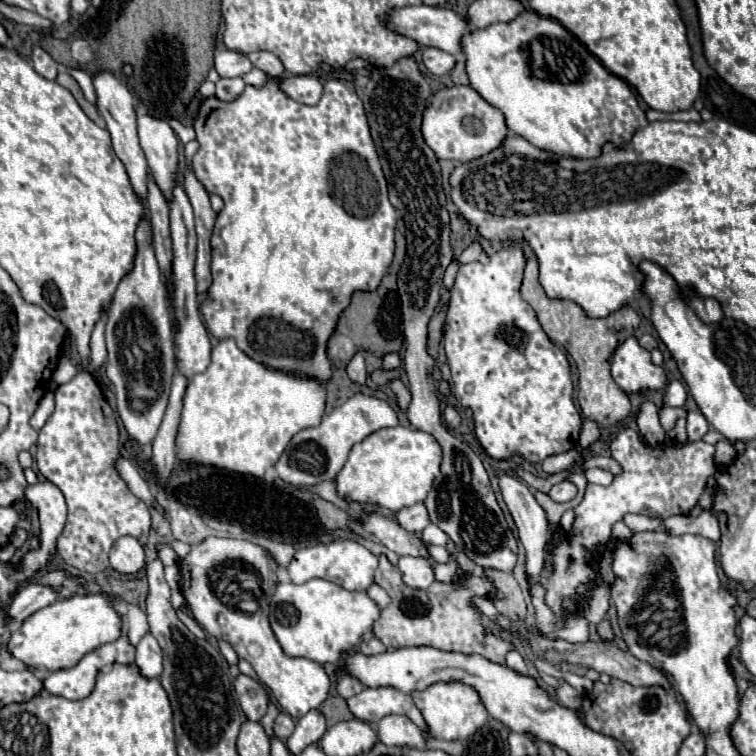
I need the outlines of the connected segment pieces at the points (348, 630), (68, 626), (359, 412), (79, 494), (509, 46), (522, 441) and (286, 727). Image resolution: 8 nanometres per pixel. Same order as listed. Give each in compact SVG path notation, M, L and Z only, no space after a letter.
M325 579L303 585L277 585L269 603L271 629L287 657L305 657L315 663L339 663L345 649L355 649L379 617L377 605L363 591L347 591Z
M75 595L71 599L55 601L31 617L27 617L21 629L13 631L7 641L7 651L19 659L27 669L47 669L61 671L75 667L87 651L115 641L121 635L121 617L113 609L109 597L105 595Z
M353 395L343 405L335 407L331 413L323 415L323 421L317 427L299 431L283 451L275 469L277 475L293 487L313 487L323 481L331 481L343 469L347 455L355 443L361 443L371 433L383 427L395 427L397 413L381 399L367 395Z
M81 371L55 391L55 411L37 439L37 467L47 481L61 489L69 507L65 529L57 539L57 553L67 565L85 573L99 573L109 567L107 553L119 537L131 535L145 541L151 529L149 507L127 489L113 467L117 457L115 415L93 375Z
M525 11L511 23L495 23L485 29L471 29L461 37L461 49L471 87L489 105L497 107L505 115L509 131L525 137L535 147L543 147L557 155L583 159L599 157L605 141L625 145L639 127L647 125L645 113L639 107L631 87L623 79L609 73L601 61L555 19L541 17L535 11Z
M509 247L509 249L501 249L499 253L495 253L489 263L467 263L459 267L455 285L451 289L451 299L447 305L447 319L443 325L443 341L445 341L445 353L447 353L447 363L451 367L451 375L453 375L453 393L455 399L463 405L469 407L473 411L473 419L475 419L475 435L479 439L479 443L485 447L485 451L493 457L493 459L501 459L501 457L509 457L511 453L519 453L523 459L527 459L529 463L541 463L543 459L547 459L549 455L557 455L557 453L565 453L569 449L573 449L577 445L577 437L581 431L581 415L573 403L573 383L571 383L571 367L567 361L567 355L561 347L557 347L541 329L535 311L521 299L519 295L519 285L521 285L521 275L523 275L523 267L525 267L525 257L523 251L519 247Z
M279 713L277 719L275 719L275 735L277 735L281 741L287 741L289 735L293 733L293 729L295 729L293 719L291 719L287 713Z

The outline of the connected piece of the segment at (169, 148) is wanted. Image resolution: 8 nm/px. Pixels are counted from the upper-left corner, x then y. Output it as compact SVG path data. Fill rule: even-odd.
M135 99L135 113L137 113L137 129L139 141L145 151L149 171L157 181L159 189L171 199L171 187L175 185L177 175L177 135L169 127L165 119L157 119L149 113L149 107L143 101Z

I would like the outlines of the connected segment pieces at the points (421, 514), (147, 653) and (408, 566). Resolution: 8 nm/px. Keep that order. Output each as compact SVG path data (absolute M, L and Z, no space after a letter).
M417 503L413 507L405 507L403 511L399 511L395 515L395 521L405 529L405 531L411 531L411 533L419 533L423 531L427 525L429 525L429 519L427 519L427 509L423 503Z
M147 633L139 645L137 645L137 657L135 657L135 665L139 667L141 675L145 679L159 679L161 671L163 671L163 661L161 661L161 647L157 643L157 639Z
M399 557L397 569L401 571L403 583L411 589L427 591L435 581L433 567L425 559L419 559L419 557Z

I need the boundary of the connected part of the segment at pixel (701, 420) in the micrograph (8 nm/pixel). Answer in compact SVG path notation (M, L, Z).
M689 411L687 415L687 441L701 441L709 431L707 419L699 411Z

